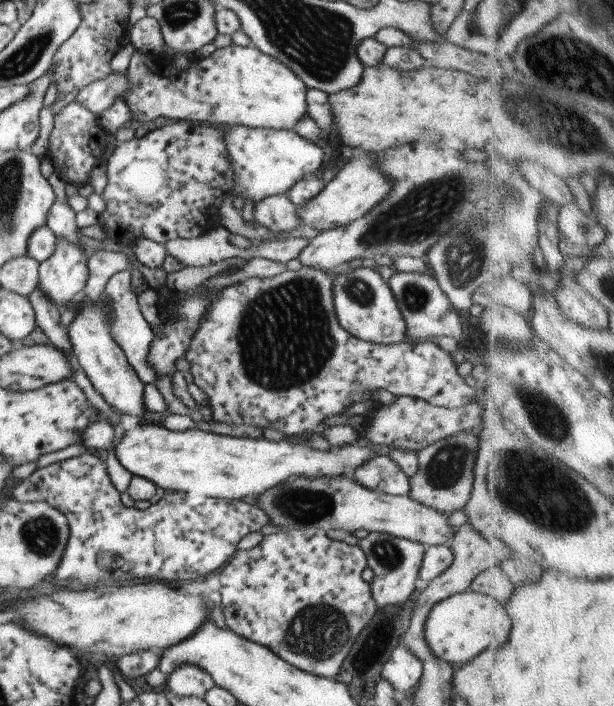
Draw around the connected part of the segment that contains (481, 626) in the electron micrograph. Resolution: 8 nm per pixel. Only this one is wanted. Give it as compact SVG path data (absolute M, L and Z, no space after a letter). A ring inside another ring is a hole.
M468 589L433 606L425 624L425 639L431 651L442 660L447 660L456 669L472 662L476 655L489 648L503 647L509 643L514 621L499 597L491 599L486 595Z

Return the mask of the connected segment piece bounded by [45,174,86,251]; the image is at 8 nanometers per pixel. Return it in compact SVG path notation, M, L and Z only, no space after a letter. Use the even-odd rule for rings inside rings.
M52 174L50 184L54 186L57 200L50 207L45 224L58 237L66 237L71 243L80 245L85 251L84 245L78 239L76 228L76 212L68 204L66 204L66 197L64 192L64 185L66 182L58 178L56 174Z

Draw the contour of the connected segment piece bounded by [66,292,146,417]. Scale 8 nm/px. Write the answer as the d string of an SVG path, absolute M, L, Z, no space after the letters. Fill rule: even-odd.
M82 292L78 298L69 302L70 308L76 310L76 317L67 328L67 335L72 347L71 352L74 354L76 362L82 367L86 376L91 380L92 386L103 396L103 399L111 408L117 410L121 414L130 414L132 416L142 416L146 410L143 405L143 382L140 380L138 373L134 367L128 362L124 351L120 345L113 339L109 331L109 322L114 318L112 309L109 307L112 304L106 295L100 296L100 299L94 300Z

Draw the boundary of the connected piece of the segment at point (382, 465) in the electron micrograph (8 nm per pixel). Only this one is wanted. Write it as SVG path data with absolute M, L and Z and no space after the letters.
M376 455L352 473L354 480L366 488L390 493L391 495L407 496L409 480L400 467L388 455Z

